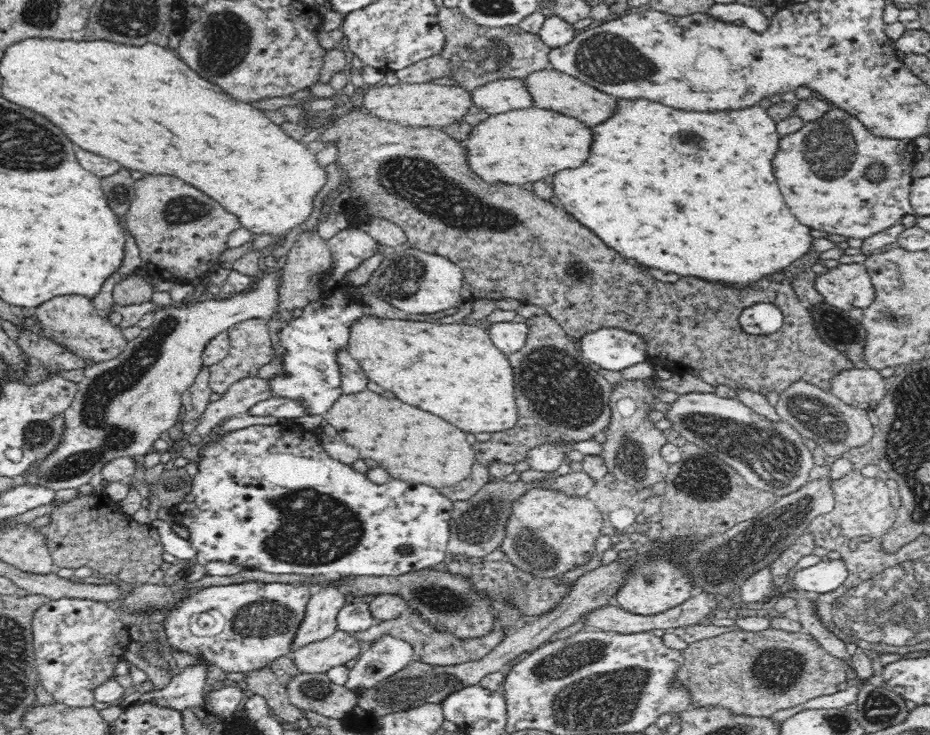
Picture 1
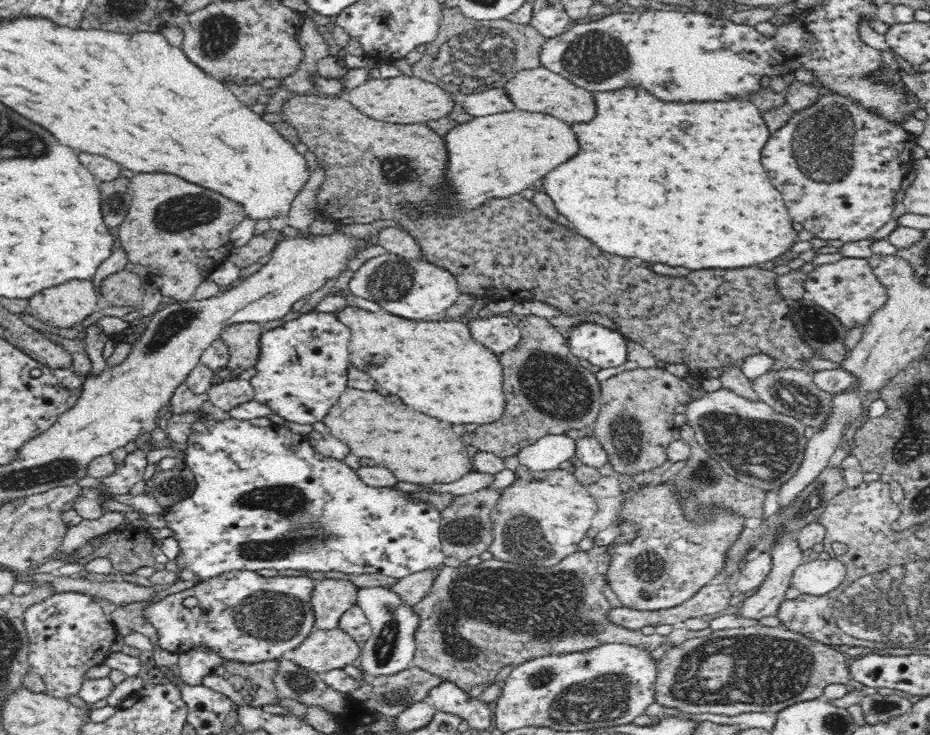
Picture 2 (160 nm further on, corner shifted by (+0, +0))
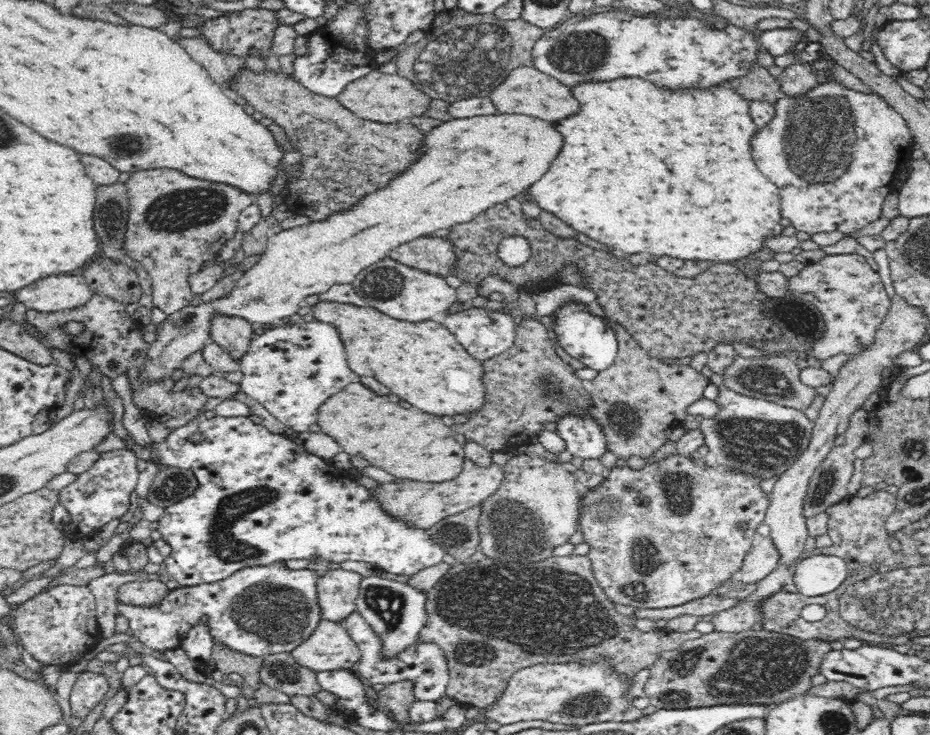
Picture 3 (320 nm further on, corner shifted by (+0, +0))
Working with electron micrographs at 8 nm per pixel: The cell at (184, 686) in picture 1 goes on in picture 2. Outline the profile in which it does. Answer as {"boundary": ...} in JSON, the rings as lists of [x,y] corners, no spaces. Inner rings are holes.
{"boundary":[[[196,645],[187,653],[179,655],[176,668],[180,679],[190,686],[202,685],[202,677],[214,674],[214,670],[222,664],[222,658],[204,645]]]}

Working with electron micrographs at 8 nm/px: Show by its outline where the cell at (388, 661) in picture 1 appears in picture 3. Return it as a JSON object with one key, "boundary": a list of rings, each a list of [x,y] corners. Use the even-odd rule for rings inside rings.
{"boundary":[[[378,575],[361,578],[356,611],[364,617],[368,626],[374,629],[382,641],[379,657],[391,659],[419,639],[420,632],[427,624],[428,613],[425,604],[426,593],[412,588],[410,583],[389,580]]]}

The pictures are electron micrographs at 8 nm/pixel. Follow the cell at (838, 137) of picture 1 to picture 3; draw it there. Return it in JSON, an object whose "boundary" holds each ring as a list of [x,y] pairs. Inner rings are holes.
{"boundary":[[[833,79],[799,97],[780,97],[773,105],[774,118],[752,136],[752,158],[780,188],[781,218],[788,218],[797,231],[810,235],[839,230],[846,236],[878,220],[884,198],[895,190],[898,173],[911,162],[914,140],[903,116],[878,93],[854,91]]]}

